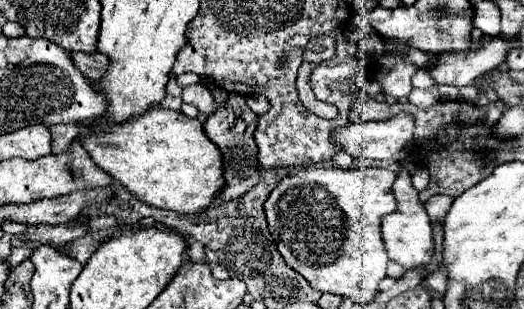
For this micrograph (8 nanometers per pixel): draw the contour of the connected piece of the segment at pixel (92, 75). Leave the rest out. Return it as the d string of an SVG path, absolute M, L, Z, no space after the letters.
M68 51L70 59L74 61L74 65L82 71L84 77L88 79L96 79L102 77L102 69L106 69L106 59L100 53L78 53L78 51Z

